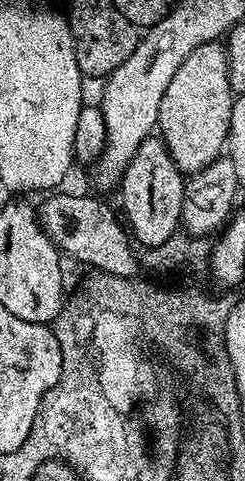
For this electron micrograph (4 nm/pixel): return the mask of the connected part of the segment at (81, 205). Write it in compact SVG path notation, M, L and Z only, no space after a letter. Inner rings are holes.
M51 194L46 197L47 200L43 205L38 205L37 215L39 217L39 225L45 230L45 234L49 237L56 248L59 249L63 256L71 256L75 263L80 266L86 266L88 269L96 272L108 272L109 274L119 275L126 280L138 277L141 267L138 258L135 256L136 249L133 247L132 241L129 239L128 229L125 227L124 221L115 217L115 212L103 200L98 200L95 196L55 196L59 194Z

